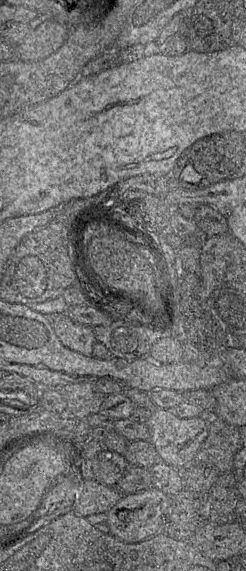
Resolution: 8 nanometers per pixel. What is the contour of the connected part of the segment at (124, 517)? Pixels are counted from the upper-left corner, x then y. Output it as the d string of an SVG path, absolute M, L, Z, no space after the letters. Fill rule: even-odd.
M154 487L123 495L107 512L109 533L127 544L137 544L162 531L170 497Z

